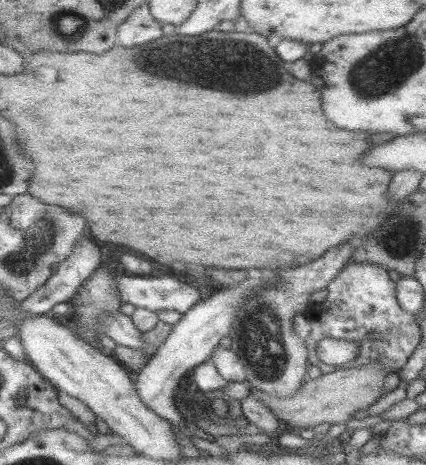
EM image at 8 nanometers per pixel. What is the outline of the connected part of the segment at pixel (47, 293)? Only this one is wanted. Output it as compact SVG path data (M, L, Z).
M88 236L83 238L79 244L76 244L75 251L70 258L60 263L57 272L51 276L46 284L43 284L40 290L33 292L27 300L20 304L23 315L32 314L51 314L52 308L56 304L67 303L74 298L79 292L79 288L97 271L102 262L102 252L100 246L92 240L88 240Z

